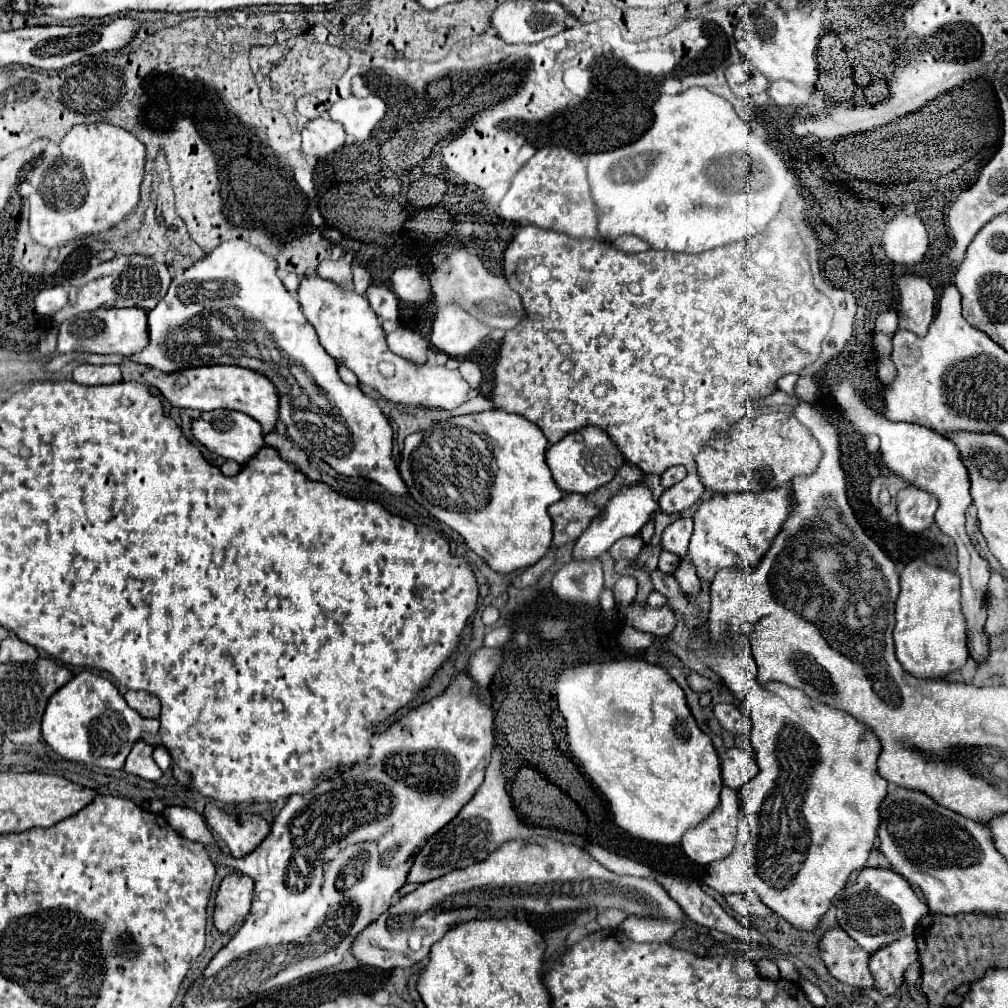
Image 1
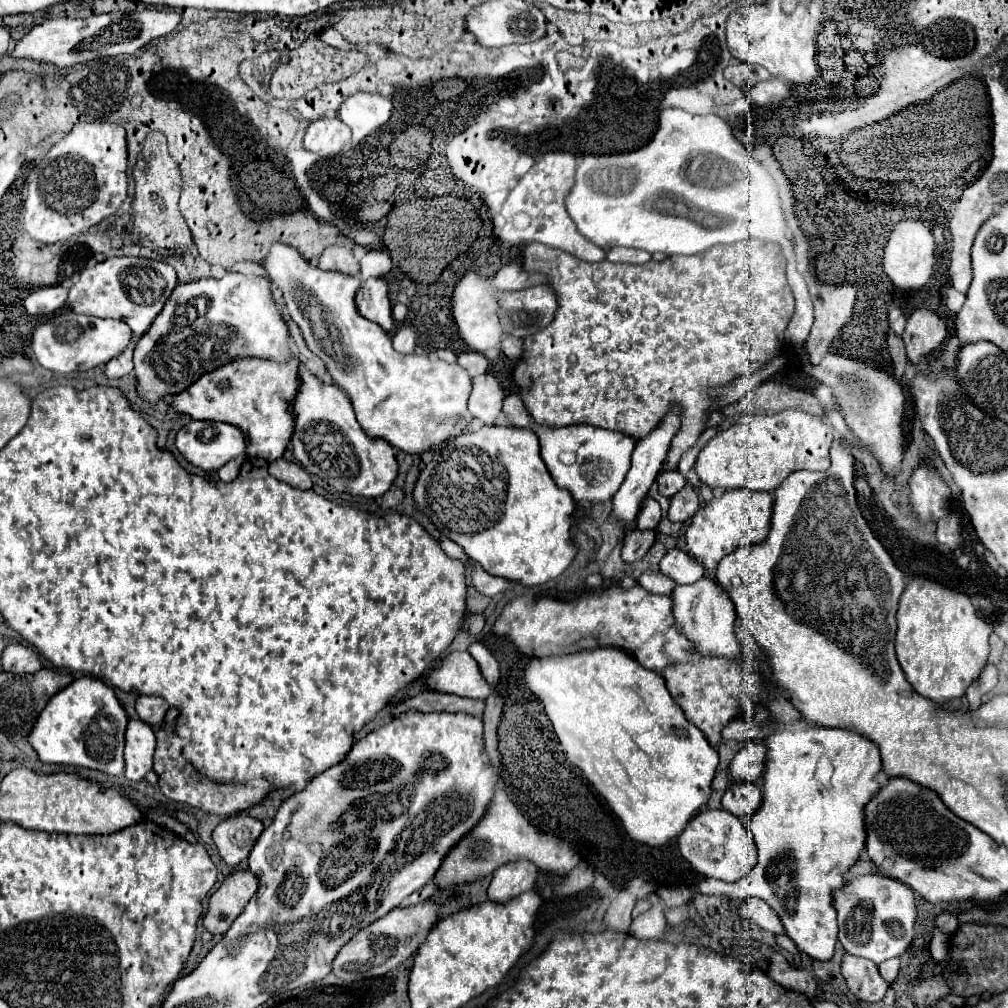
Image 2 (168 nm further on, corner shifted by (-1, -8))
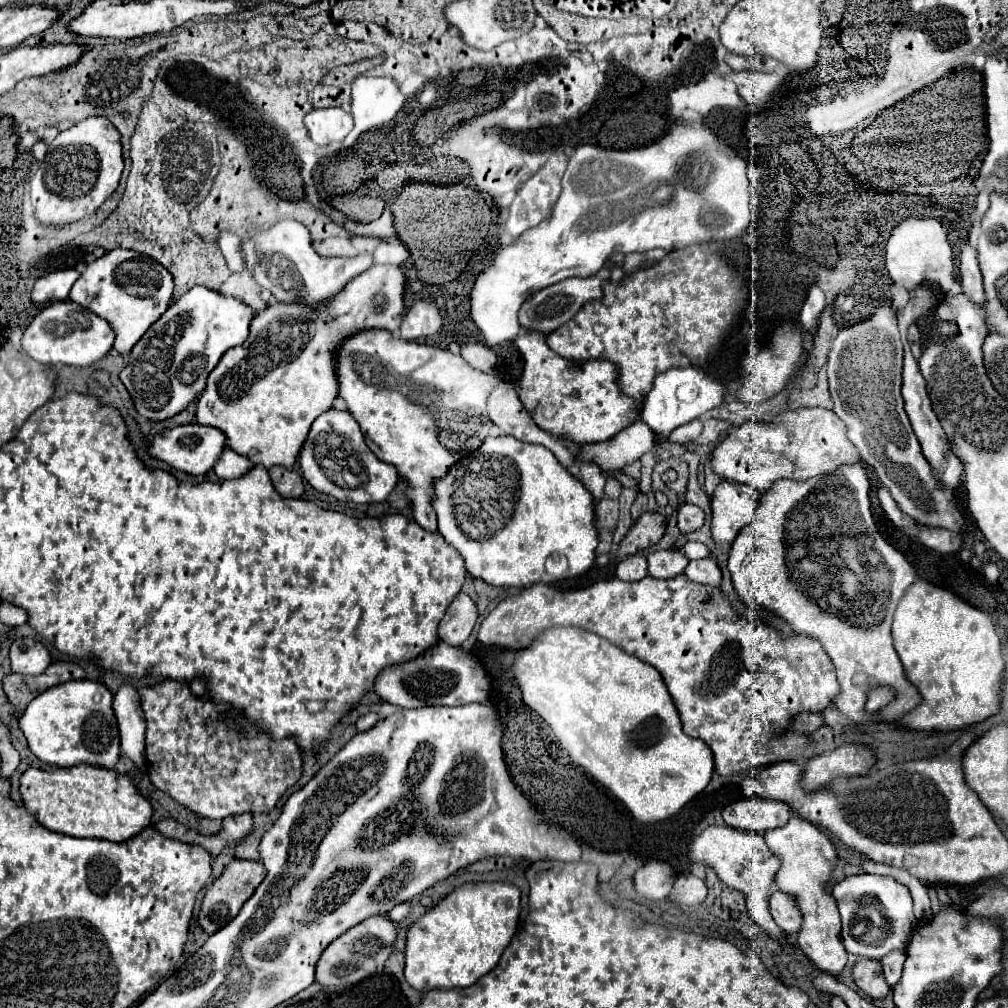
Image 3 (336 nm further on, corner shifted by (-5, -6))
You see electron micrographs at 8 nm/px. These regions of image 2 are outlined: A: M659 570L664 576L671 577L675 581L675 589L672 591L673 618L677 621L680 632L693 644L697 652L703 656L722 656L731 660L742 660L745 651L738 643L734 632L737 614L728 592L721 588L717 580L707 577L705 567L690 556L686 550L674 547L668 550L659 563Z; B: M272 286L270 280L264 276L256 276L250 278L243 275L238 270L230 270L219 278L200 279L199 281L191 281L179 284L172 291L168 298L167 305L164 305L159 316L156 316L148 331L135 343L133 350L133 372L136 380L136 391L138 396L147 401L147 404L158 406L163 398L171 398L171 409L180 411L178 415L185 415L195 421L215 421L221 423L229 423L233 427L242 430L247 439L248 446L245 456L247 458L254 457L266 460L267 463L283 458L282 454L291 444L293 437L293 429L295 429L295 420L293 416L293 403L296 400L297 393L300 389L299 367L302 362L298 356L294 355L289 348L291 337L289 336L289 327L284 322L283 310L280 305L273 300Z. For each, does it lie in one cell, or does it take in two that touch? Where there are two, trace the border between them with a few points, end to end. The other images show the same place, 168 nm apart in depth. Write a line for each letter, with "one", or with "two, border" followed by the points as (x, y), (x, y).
A: two, border (704, 575), (691, 582), (676, 585)
B: two, border (293, 355), (285, 361), (259, 356), (235, 356), (227, 363), (209, 370), (171, 398)

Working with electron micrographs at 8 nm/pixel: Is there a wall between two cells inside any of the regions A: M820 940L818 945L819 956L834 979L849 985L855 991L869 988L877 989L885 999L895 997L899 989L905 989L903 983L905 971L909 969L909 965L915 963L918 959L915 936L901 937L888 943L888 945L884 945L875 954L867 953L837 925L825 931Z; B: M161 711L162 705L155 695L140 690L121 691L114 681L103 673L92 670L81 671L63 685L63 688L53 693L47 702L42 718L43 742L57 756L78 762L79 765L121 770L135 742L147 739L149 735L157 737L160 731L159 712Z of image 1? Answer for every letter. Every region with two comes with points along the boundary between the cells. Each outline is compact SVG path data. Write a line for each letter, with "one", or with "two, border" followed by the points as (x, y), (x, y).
A: two, border (870, 954), (867, 965), (872, 977), (872, 987)
B: two, border (123, 691), (124, 700), (142, 716), (158, 717)

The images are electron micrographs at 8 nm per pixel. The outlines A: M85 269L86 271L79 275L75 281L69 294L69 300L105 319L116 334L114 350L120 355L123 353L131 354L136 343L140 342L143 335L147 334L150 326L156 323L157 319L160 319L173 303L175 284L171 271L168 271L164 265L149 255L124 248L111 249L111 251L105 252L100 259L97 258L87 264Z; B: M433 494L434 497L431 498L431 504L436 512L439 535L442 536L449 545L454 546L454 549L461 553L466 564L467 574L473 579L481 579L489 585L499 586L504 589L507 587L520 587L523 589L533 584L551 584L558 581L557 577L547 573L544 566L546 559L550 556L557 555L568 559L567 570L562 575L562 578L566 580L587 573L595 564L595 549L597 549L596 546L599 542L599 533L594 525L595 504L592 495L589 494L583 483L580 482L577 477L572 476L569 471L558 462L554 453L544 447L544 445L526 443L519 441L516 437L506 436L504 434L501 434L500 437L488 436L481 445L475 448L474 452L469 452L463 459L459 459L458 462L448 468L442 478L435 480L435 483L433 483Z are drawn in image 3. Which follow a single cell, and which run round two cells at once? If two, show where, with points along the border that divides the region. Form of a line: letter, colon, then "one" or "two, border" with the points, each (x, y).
A: one
B: one

